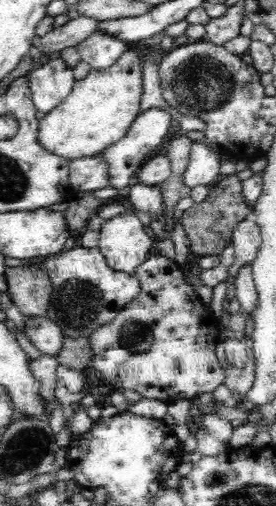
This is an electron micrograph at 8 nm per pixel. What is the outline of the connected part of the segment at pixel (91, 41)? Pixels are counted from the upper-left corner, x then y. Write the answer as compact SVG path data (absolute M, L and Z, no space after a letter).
M96 28L75 47L80 55L80 60L100 69L111 66L128 46L129 44L116 40L115 36L98 32Z

